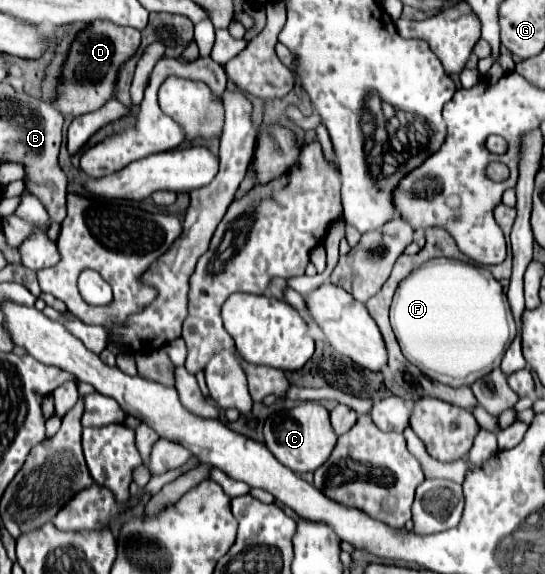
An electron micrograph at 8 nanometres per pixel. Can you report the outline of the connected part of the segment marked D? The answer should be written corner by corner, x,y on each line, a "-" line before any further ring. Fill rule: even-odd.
93,22
85,32
79,32
63,70
59,100
55,102
55,108
59,108
63,114
79,116
103,106
113,96
119,66
137,52
139,42
141,42
139,30
123,28
111,22

